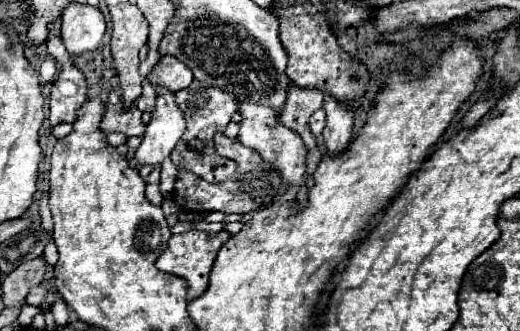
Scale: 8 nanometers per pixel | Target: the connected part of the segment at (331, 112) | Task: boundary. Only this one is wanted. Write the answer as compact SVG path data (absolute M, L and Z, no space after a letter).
M330 94L324 96L326 110L326 126L324 126L324 144L330 156L342 154L352 138L352 124L354 124L354 108L352 106L338 106Z

